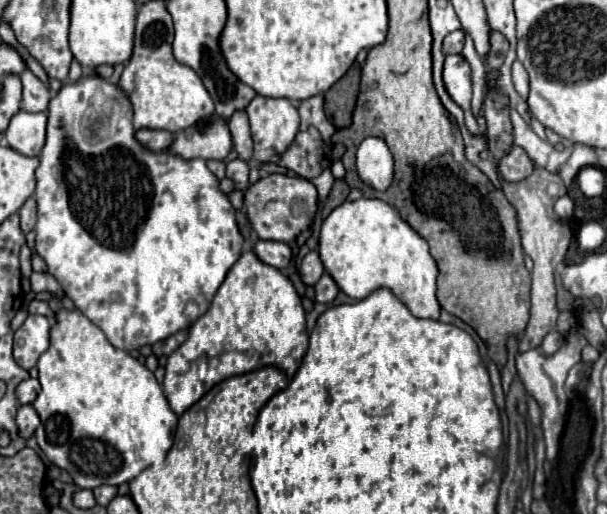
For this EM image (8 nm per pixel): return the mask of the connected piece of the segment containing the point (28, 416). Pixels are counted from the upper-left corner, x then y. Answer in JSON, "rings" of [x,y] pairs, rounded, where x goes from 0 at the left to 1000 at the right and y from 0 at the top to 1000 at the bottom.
{"rings":[[[35,790],[31,794],[31,802],[28,802],[28,829],[31,829],[31,848],[38,856],[54,848],[58,833],[64,829],[64,809],[61,809],[54,790]]]}

